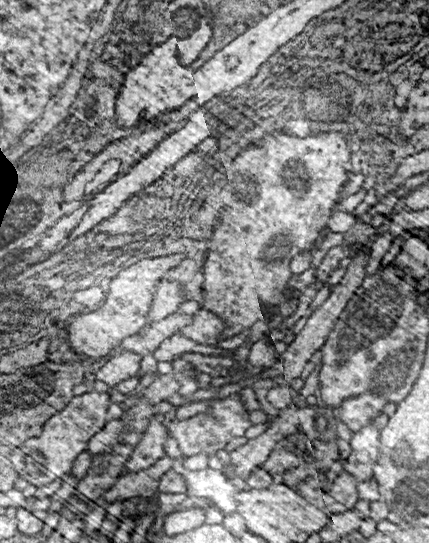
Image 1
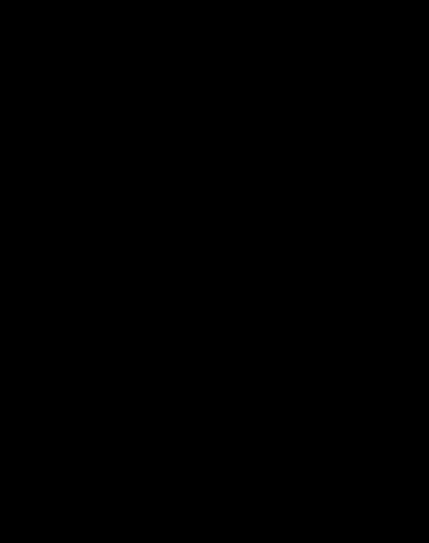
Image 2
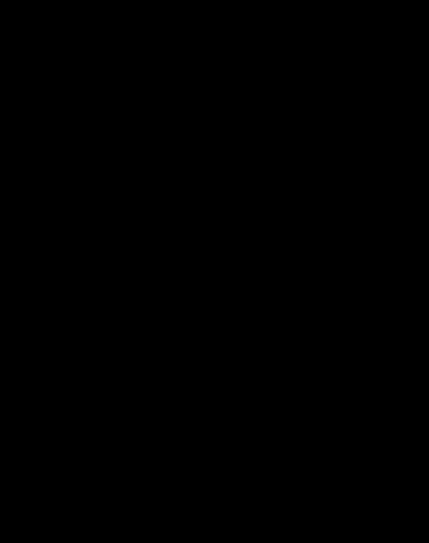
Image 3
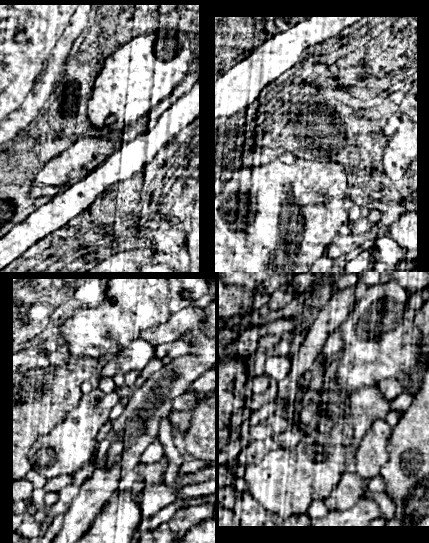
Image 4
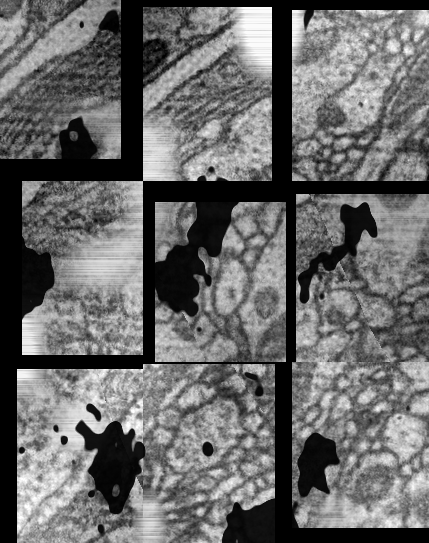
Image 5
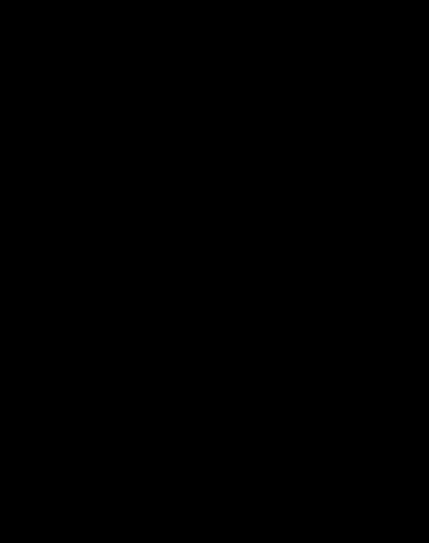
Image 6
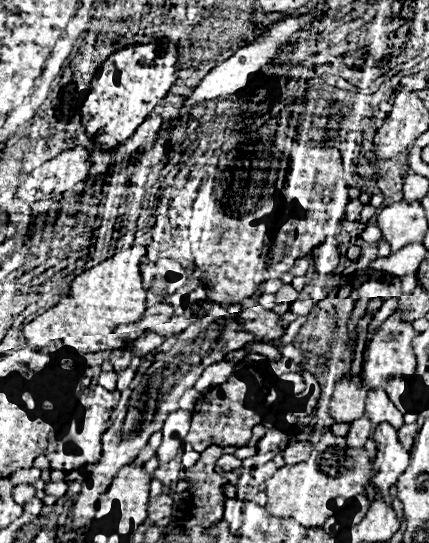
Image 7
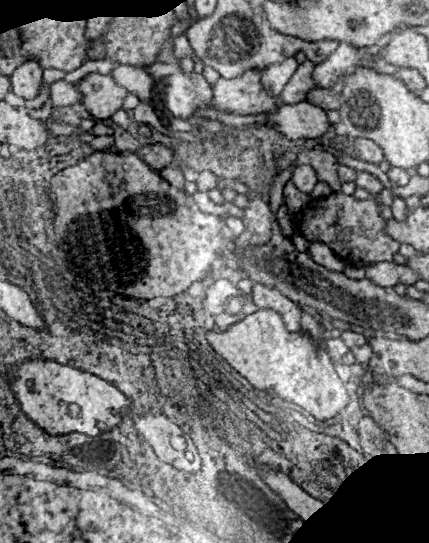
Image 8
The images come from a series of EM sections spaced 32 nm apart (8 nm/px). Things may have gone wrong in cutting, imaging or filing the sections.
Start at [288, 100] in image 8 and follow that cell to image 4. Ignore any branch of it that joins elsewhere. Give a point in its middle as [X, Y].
[367, 405]

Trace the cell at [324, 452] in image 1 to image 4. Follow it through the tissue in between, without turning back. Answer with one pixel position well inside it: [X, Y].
[341, 436]

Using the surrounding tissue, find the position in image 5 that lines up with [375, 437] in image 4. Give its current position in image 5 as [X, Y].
[231, 276]

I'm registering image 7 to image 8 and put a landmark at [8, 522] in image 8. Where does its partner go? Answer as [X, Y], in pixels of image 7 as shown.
[25, 1]

